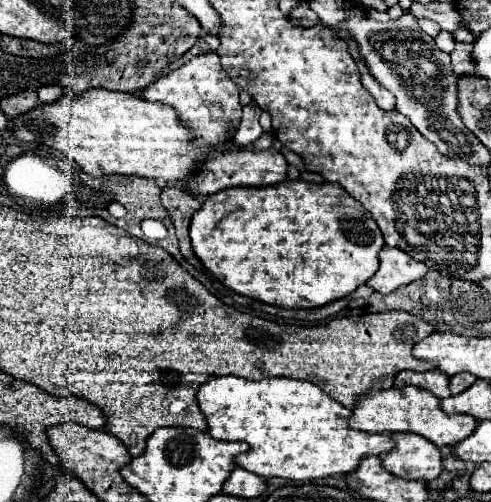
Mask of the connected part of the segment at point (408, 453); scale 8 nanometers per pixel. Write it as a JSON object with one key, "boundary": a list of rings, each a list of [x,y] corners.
{"boundary":[[[390,433],[394,449],[384,453],[382,465],[402,479],[432,481],[442,473],[442,451],[414,433]]]}

